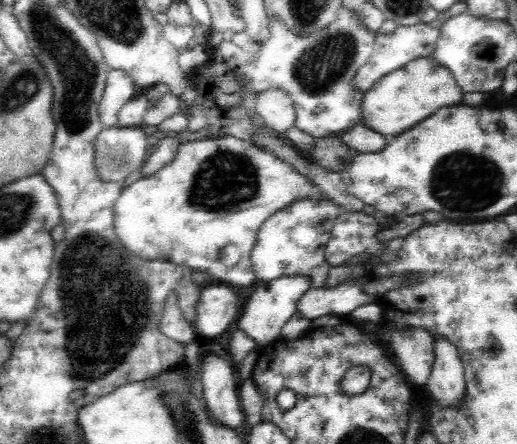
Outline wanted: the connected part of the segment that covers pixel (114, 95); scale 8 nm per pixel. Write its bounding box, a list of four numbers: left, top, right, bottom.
[99,70,140,128]

